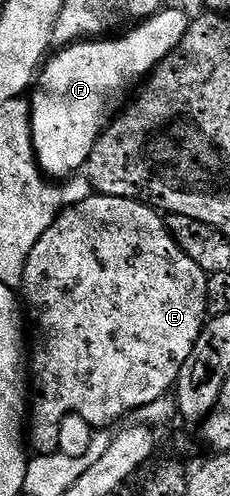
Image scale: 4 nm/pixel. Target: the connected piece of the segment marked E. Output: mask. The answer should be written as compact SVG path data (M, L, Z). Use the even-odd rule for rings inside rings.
M93 194L89 198L85 198L85 202L75 204L71 208L65 208L60 212L59 217L53 222L53 226L49 226L49 230L45 230L45 234L41 234L39 241L33 246L33 250L29 254L29 258L25 262L25 274L23 275L23 287L21 289L21 300L25 305L26 315L29 317L29 448L32 453L46 454L58 449L59 446L59 427L66 416L80 416L85 418L85 422L89 422L92 429L107 430L122 418L126 412L134 413L136 410L149 406L153 402L157 402L157 398L168 395L179 383L179 375L181 374L181 366L185 366L185 362L189 358L189 354L193 354L193 346L197 342L197 338L201 334L203 325L208 319L206 298L208 273L201 270L201 266L197 266L197 262L193 262L193 258L189 258L189 254L185 254L185 250L181 250L181 246L177 246L177 242L172 238L171 231L167 229L167 221L158 211L150 208L147 204L143 204L139 199L131 199L129 197L109 197Z

